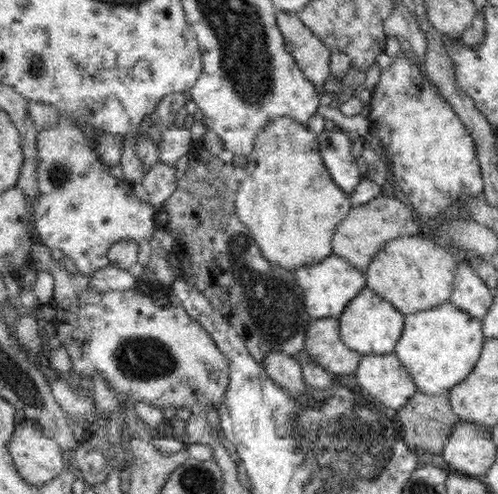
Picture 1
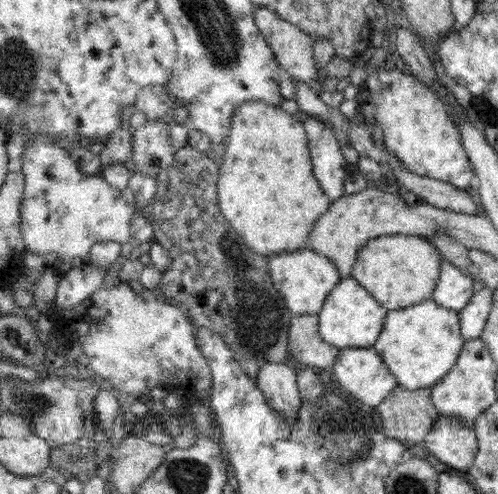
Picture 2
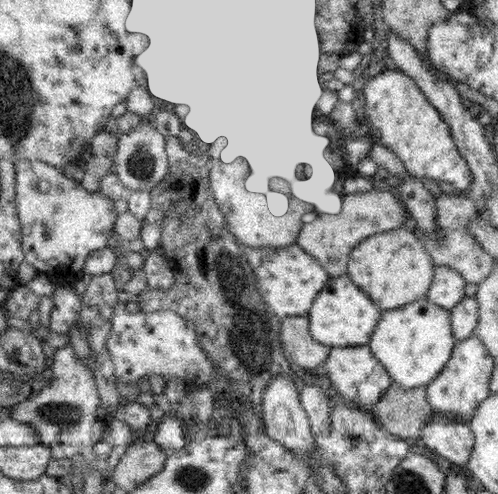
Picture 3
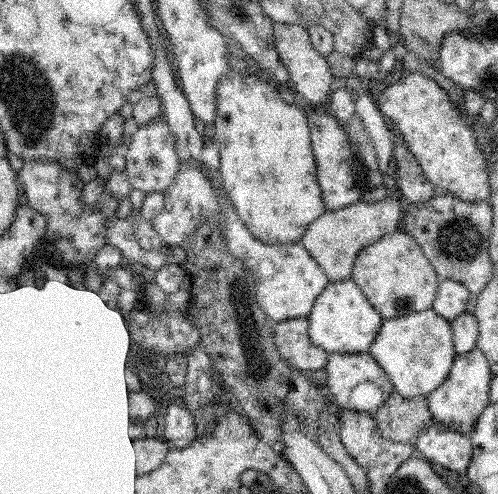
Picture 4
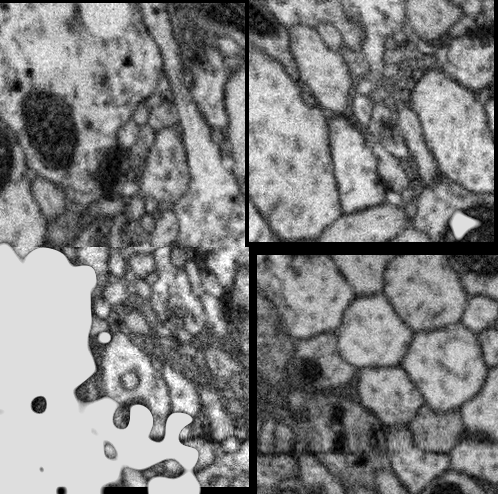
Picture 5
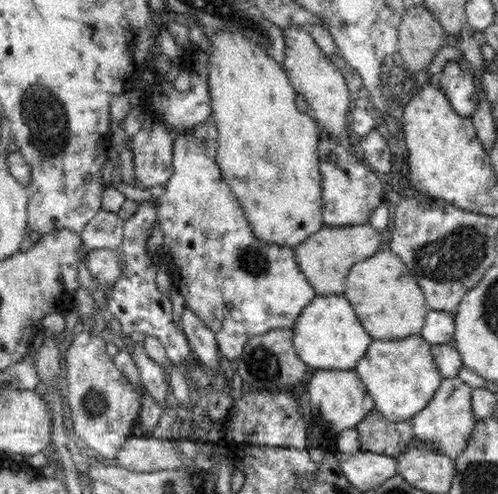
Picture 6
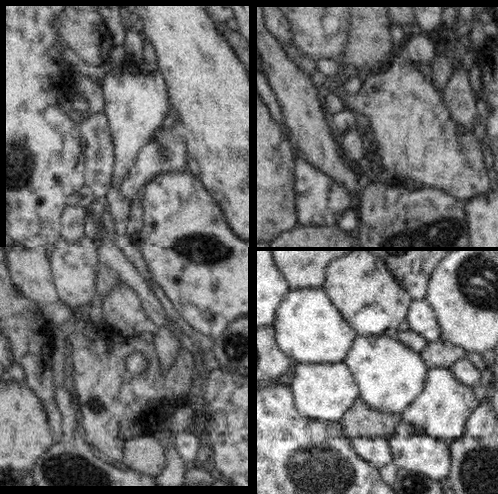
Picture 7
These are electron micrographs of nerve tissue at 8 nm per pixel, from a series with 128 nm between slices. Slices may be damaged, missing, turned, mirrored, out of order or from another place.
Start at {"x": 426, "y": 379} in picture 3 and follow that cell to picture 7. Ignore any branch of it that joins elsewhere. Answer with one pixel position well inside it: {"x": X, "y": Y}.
{"x": 391, "y": 377}

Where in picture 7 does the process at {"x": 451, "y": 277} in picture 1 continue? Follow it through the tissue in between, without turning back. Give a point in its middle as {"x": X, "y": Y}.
{"x": 361, "y": 284}

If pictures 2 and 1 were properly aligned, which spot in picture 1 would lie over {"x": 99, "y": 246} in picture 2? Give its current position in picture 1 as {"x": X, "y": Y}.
{"x": 118, "y": 250}

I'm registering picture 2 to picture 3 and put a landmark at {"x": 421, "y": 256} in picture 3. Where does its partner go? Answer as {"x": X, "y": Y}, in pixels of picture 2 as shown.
{"x": 428, "y": 262}

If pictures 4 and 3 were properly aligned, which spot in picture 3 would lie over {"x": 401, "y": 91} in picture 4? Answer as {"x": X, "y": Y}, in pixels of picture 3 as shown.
{"x": 388, "y": 86}

